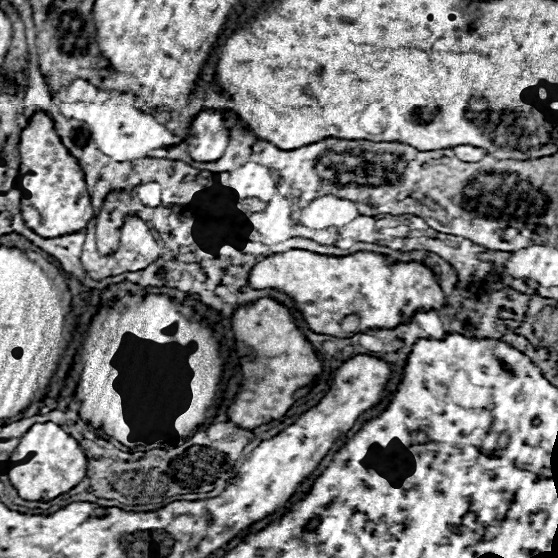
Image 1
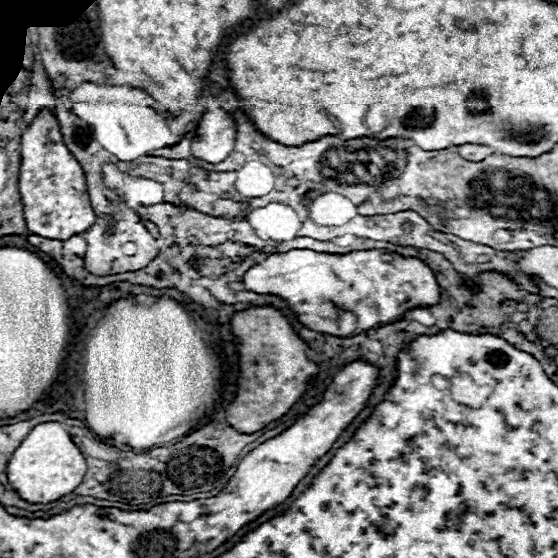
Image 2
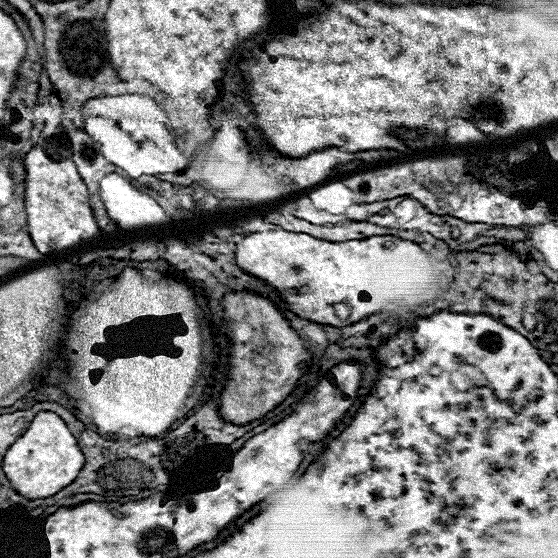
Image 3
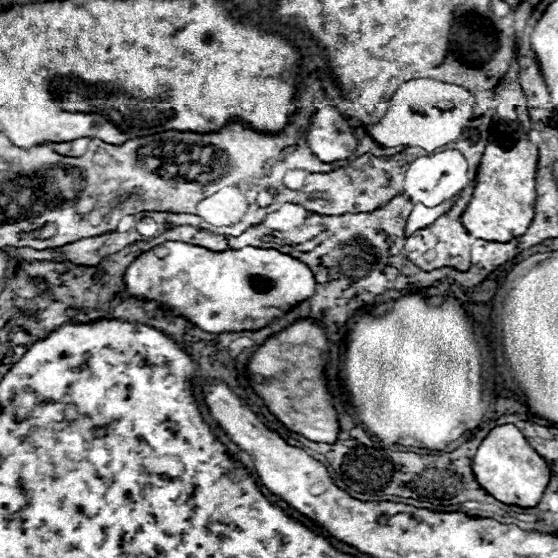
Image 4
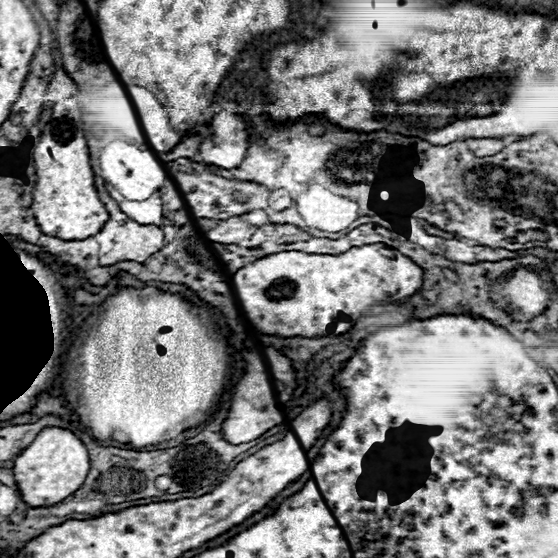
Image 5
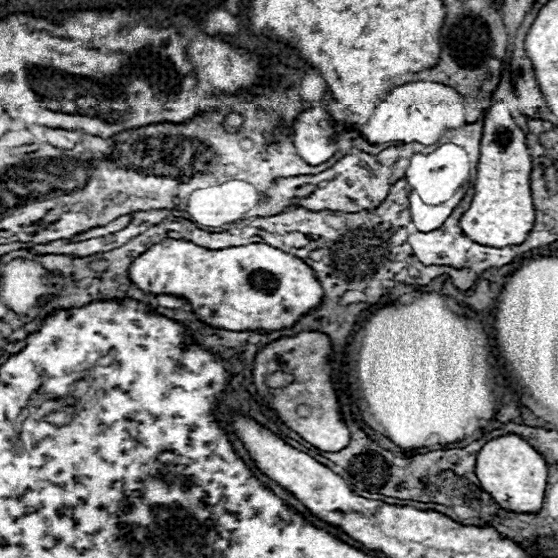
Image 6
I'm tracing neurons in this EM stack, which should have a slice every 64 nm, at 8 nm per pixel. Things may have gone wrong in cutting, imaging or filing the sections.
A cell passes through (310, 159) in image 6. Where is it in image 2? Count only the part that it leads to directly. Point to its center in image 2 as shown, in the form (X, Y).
(214, 140)

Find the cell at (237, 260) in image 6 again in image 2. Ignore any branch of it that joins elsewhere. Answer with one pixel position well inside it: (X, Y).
(378, 287)

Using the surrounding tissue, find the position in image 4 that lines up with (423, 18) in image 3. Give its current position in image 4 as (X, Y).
(138, 5)

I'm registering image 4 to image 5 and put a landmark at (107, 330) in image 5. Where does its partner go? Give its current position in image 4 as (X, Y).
(456, 333)

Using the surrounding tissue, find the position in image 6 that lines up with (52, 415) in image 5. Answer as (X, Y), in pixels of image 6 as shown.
(509, 417)

